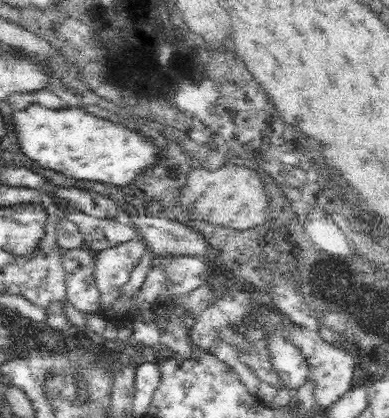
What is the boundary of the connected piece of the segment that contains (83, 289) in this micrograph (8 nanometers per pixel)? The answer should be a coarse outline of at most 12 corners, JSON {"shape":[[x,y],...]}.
{"shape":[[57,244],[66,274],[68,303],[97,313],[103,290],[90,248]]}

